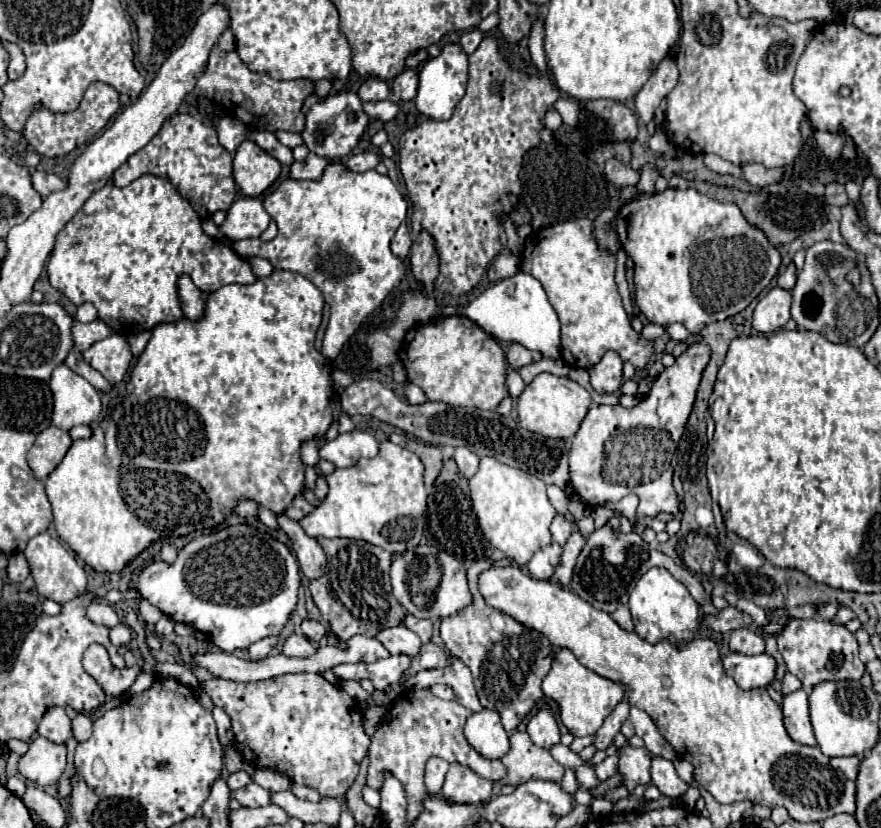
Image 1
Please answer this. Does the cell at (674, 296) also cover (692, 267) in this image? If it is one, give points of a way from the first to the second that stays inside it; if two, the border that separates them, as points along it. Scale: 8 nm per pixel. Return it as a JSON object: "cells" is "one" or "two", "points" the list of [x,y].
{"cells":"one","points":[[682,268]]}

